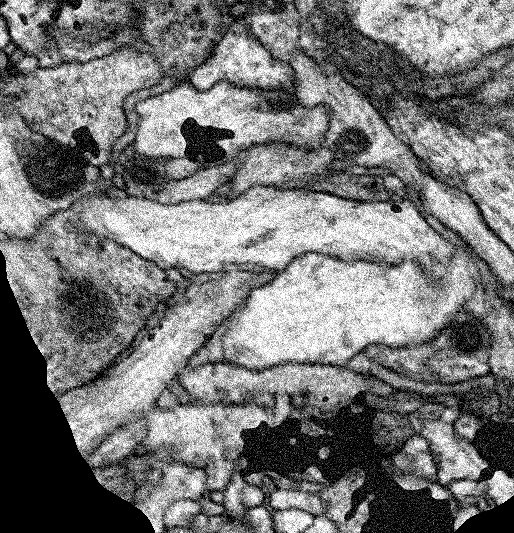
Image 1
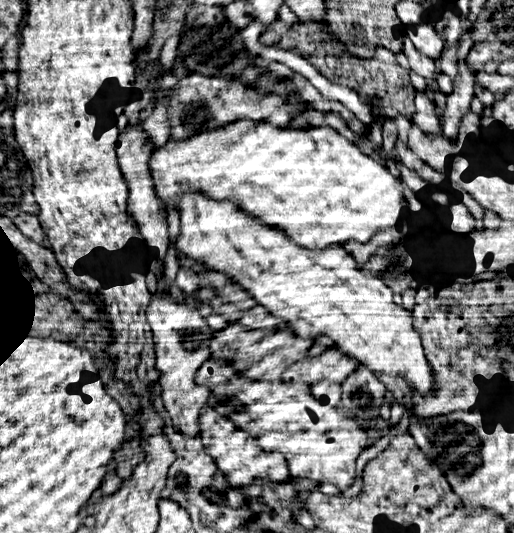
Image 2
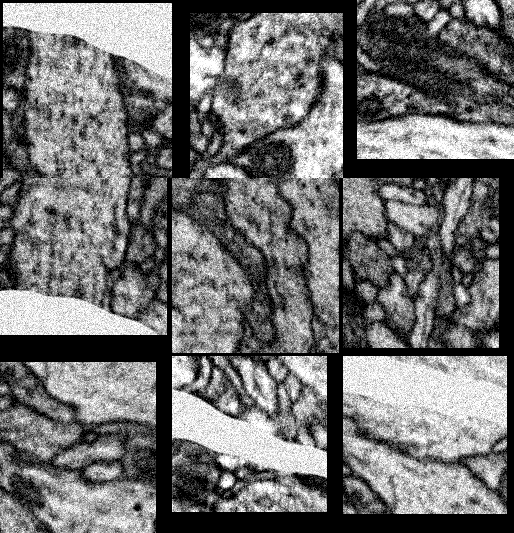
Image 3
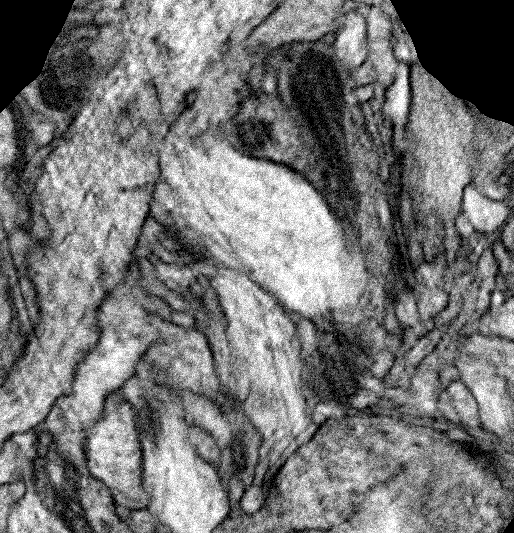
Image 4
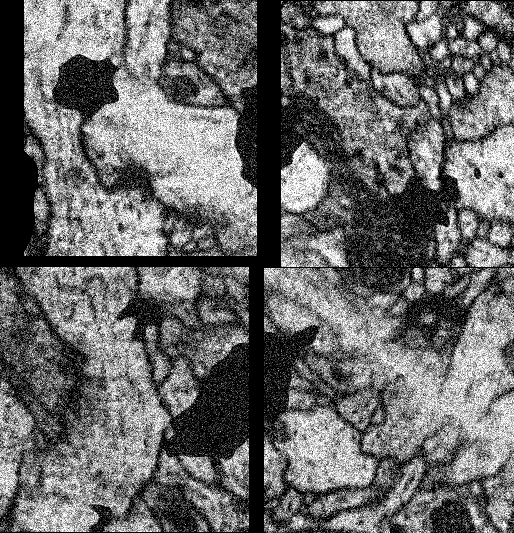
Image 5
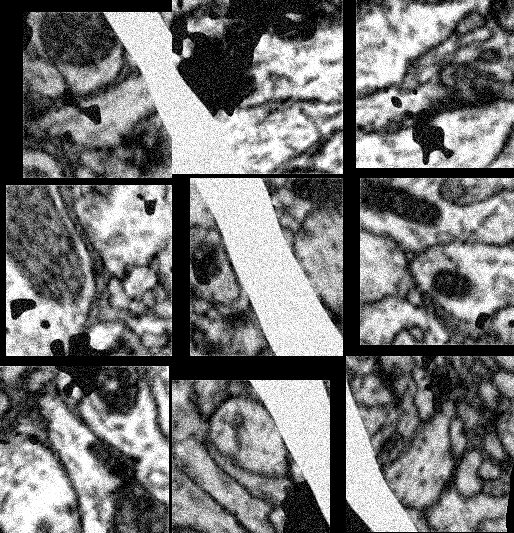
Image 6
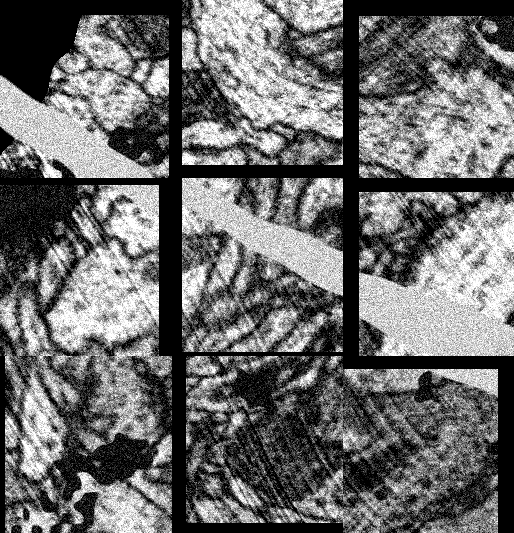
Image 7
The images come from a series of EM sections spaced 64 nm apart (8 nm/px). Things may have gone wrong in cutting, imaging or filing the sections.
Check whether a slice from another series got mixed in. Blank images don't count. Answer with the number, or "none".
6

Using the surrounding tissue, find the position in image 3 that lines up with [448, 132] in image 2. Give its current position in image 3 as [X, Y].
[421, 304]

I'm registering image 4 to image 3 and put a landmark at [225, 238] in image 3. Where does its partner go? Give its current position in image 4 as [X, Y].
[16, 289]

